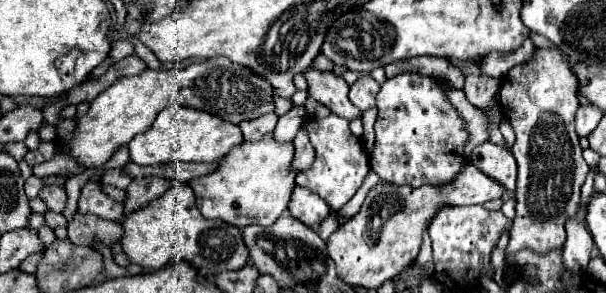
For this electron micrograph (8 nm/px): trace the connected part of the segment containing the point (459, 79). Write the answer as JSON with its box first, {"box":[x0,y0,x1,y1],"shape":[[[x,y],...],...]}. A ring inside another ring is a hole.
{"box":[384,56,464,90],"shape":[[[418,56],[414,60],[402,60],[398,64],[388,64],[388,66],[384,66],[384,70],[386,70],[386,78],[396,76],[396,74],[406,72],[406,70],[414,70],[414,72],[422,72],[424,76],[432,76],[436,80],[442,80],[450,88],[462,90],[462,86],[464,86],[462,70],[444,58]]]}

